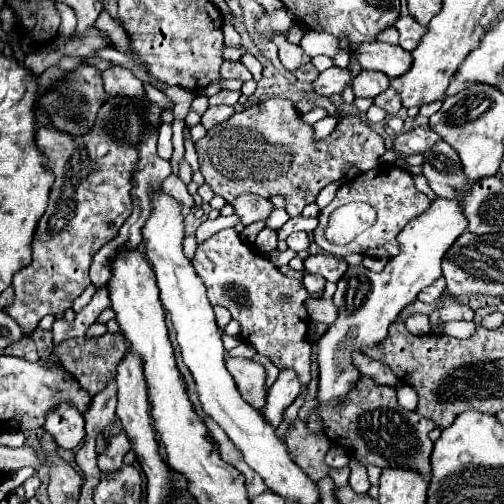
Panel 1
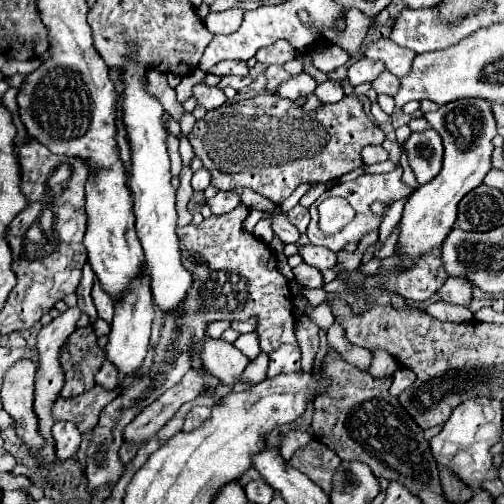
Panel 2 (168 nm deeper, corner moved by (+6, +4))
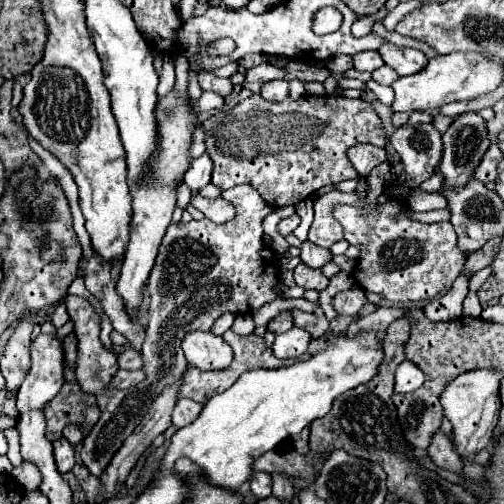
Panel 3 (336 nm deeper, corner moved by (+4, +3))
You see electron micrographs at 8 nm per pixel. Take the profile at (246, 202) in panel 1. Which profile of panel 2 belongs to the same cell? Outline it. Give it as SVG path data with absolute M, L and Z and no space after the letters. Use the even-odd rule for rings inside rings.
M218 191L218 195L208 201L212 213L216 213L216 215L222 215L222 213L236 209L240 203L242 203L242 199L236 191Z

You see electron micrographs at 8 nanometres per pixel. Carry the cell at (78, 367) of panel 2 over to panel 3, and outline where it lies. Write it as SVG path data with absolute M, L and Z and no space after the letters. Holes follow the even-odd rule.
M70 334L70 336L66 336L62 340L62 350L64 350L64 384L62 384L60 392L54 396L54 400L50 400L46 404L46 408L44 408L44 416L46 416L46 438L52 440L52 442L62 436L62 430L68 424L82 426L82 434L88 436L88 432L92 430L92 426L100 418L100 408L98 408L94 396L84 394L80 390L80 386L76 384L76 376L74 376L74 368L76 368L76 346L78 346L78 340L76 340L74 334Z

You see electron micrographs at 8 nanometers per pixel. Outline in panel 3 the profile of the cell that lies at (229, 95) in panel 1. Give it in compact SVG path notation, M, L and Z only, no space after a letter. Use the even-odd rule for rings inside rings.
M262 62L260 66L254 66L246 72L246 80L248 82L270 82L270 80L280 80L280 78L286 78L286 70L280 68L280 66L274 66L270 62Z

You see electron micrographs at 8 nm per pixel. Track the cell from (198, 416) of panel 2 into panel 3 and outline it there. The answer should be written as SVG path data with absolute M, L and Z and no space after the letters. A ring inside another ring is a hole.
M180 398L176 402L174 412L172 412L172 424L176 428L184 428L184 426L188 426L190 422L194 422L198 418L200 410L202 410L202 404L198 404L190 398Z

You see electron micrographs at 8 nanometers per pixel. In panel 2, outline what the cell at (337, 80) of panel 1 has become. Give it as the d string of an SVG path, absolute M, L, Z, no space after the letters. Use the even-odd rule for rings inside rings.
M302 71L300 75L294 75L294 77L290 77L286 83L282 83L276 93L280 93L280 95L286 97L286 99L296 99L296 97L314 93L316 85L318 85L316 79L314 79L312 75L308 75L308 73Z

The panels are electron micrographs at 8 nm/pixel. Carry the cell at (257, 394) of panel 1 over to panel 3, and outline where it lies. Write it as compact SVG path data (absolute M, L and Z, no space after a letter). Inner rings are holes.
M188 332L182 338L182 350L190 366L200 370L222 370L232 362L232 348L222 336L212 332Z

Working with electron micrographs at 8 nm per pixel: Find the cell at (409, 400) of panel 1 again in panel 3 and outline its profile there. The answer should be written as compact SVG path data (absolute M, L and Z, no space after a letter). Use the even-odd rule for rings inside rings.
M404 360L398 368L396 368L396 392L410 392L420 388L424 382L424 374L416 368L416 364L410 364L408 360Z

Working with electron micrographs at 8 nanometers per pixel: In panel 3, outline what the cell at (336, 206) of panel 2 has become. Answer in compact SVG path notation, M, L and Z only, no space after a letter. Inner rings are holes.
M358 182L358 204L334 208L334 218L344 228L344 240L360 246L362 252L352 272L354 282L366 290L380 294L390 302L422 302L434 298L440 290L452 288L456 276L464 270L466 256L456 246L456 232L450 222L424 224L406 216L406 202L386 198L366 212L368 182Z

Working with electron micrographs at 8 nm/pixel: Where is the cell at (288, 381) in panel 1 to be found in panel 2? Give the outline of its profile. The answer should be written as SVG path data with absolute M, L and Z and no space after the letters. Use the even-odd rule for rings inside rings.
M282 345L270 353L270 367L268 367L270 379L292 371L300 371L300 349L296 349L294 345Z

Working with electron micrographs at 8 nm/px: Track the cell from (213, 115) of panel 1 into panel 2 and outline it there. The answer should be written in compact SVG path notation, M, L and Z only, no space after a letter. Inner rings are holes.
M194 85L194 97L198 105L204 107L206 111L222 107L226 101L226 95L218 87L206 87L206 85Z

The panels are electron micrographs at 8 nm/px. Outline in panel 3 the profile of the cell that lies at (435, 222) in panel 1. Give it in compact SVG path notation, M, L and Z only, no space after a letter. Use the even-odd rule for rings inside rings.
M462 114L444 132L444 156L440 172L444 174L444 188L460 188L470 178L474 168L480 164L484 152L488 150L488 130L486 122L474 114Z

